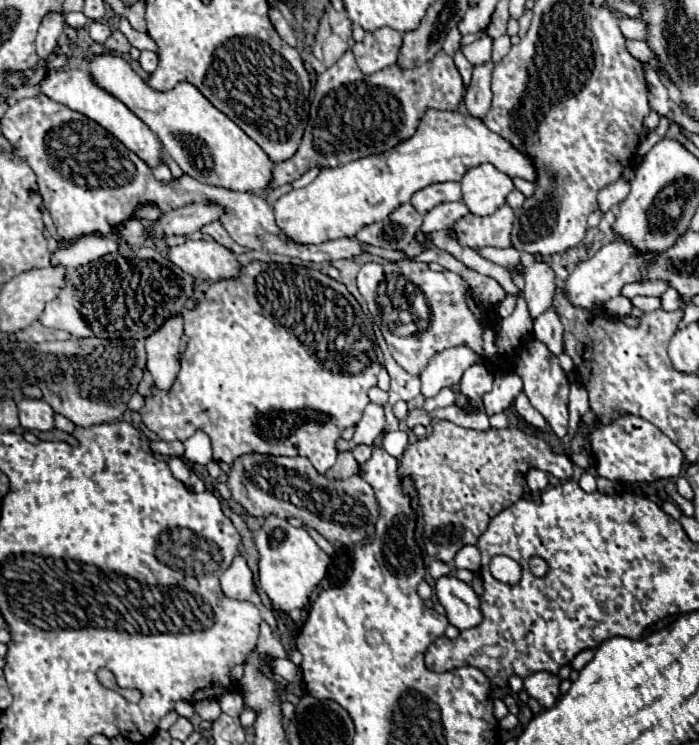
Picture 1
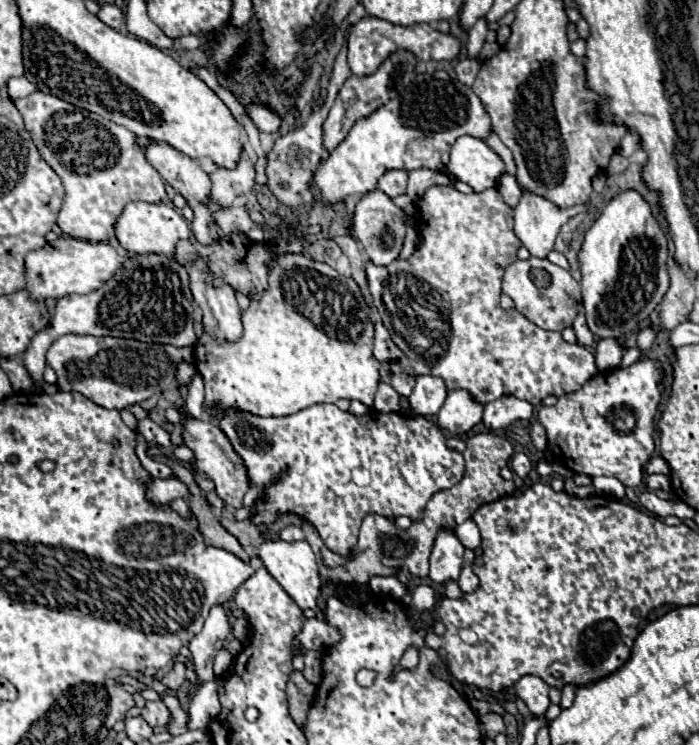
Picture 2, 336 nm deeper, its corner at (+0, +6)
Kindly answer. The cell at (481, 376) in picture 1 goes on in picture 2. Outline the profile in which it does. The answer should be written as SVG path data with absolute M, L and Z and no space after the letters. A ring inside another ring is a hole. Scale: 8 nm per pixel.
M452 390L438 412L438 426L454 436L462 436L482 422L482 410L484 406L474 402L470 392Z

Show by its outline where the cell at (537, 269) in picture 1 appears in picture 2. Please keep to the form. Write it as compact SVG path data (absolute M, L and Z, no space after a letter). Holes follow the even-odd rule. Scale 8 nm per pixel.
M522 190L522 198L514 208L514 232L532 256L546 258L546 254L554 250L560 226L574 216L572 210L574 208L558 208L554 202L548 202L548 198Z

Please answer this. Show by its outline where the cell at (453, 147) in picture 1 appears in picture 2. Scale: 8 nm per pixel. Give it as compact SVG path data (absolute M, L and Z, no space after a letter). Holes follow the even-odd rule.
M446 70L420 74L406 94L392 98L380 106L380 110L360 118L352 126L344 142L340 142L314 172L314 184L318 186L322 200L334 204L350 194L376 190L378 178L390 168L428 168L444 172L454 140L464 134L484 140L490 126L488 112L468 86L452 78Z

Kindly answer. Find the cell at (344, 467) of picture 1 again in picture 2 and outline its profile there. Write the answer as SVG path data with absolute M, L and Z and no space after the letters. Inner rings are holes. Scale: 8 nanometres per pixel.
M294 525L287 526L286 528L280 531L280 539L293 542L304 539L304 534L302 531L298 531L298 527Z

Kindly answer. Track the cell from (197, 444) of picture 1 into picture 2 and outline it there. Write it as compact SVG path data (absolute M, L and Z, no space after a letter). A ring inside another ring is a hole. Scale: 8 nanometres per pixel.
M196 372L192 376L190 382L190 392L188 392L188 400L186 400L186 410L192 416L202 416L202 402L204 402L204 382L200 378L200 374Z

